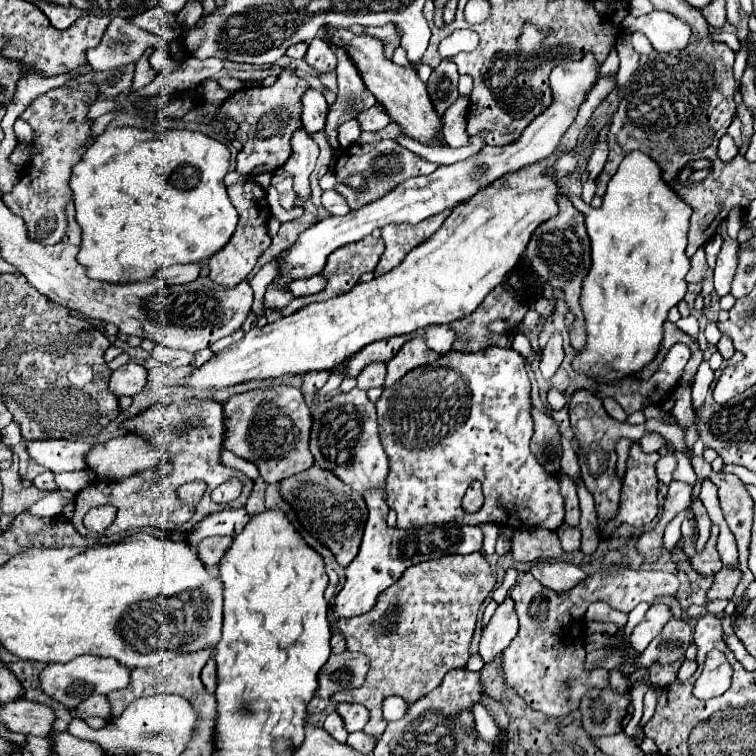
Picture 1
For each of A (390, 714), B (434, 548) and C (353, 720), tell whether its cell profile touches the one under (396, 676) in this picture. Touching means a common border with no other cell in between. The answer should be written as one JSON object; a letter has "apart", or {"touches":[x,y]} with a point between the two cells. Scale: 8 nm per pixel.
{"A":{"touches":[383,704]},"B":{"touches":[392,584]},"C":{"touches":[360,704]}}

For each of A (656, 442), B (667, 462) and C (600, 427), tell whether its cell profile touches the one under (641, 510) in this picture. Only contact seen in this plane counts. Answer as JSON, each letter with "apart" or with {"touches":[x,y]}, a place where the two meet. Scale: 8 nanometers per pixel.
{"A":{"touches":[643,450]},"B":{"touches":[655,470]},"C":{"touches":[617,512]}}

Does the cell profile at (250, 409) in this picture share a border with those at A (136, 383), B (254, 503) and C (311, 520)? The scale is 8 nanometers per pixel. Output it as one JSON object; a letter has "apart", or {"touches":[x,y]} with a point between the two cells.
{"A":"apart","B":{"touches":[263,480]},"C":{"touches":[296,473]}}

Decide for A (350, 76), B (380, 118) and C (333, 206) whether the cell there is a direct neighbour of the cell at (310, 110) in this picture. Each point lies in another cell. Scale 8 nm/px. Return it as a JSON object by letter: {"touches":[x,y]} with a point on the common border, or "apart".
{"A":{"touches":[326,116]},"B":"apart","C":"apart"}

